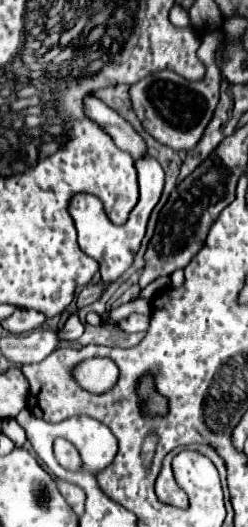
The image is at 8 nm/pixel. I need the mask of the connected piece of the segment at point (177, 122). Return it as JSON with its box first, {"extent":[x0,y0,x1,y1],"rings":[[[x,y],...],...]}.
{"extent":[129,31,221,151],"rings":[[[213,31],[207,33],[203,37],[203,45],[199,49],[199,57],[207,67],[207,73],[201,81],[191,83],[187,79],[183,79],[181,75],[177,75],[175,71],[163,69],[159,73],[147,75],[141,81],[133,83],[129,87],[129,99],[133,105],[133,111],[137,115],[137,119],[141,121],[143,129],[157,139],[159,143],[171,147],[173,151],[189,151],[197,145],[197,141],[201,139],[207,123],[211,121],[211,115],[217,107],[219,101],[219,65],[215,61],[215,51],[221,43],[221,33]]]}

